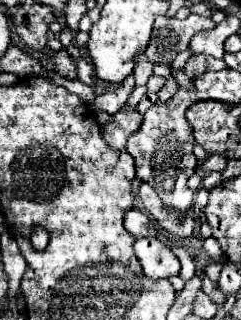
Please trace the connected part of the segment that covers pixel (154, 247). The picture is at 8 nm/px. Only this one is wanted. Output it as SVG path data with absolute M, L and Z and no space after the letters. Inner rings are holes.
M140 237L134 243L136 257L150 279L172 277L180 273L178 257L154 237Z

